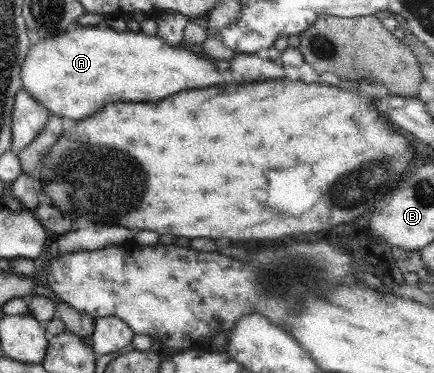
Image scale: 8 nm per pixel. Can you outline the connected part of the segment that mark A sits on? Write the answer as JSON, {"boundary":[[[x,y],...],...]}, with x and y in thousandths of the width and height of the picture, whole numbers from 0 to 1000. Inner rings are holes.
{"boundary":[[[187,72],[168,78],[164,88],[145,88],[122,105],[104,105],[76,121],[48,174],[48,217],[53,239],[88,279],[99,282],[115,308],[150,319],[191,319],[219,292],[233,292],[242,276],[265,271],[366,271],[385,255],[399,255],[431,239],[472,239],[477,233],[516,233],[525,228],[505,188],[495,182],[498,164],[470,147],[452,147],[445,137],[422,126],[394,126],[373,115],[357,97],[302,83],[260,83],[260,78],[219,78],[219,72]]]}

